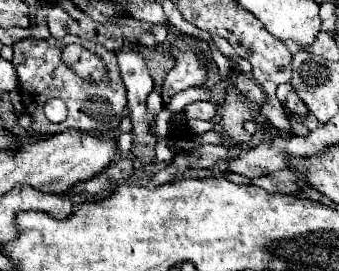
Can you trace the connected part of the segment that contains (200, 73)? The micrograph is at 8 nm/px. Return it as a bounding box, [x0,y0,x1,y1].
[162,35,208,105]

